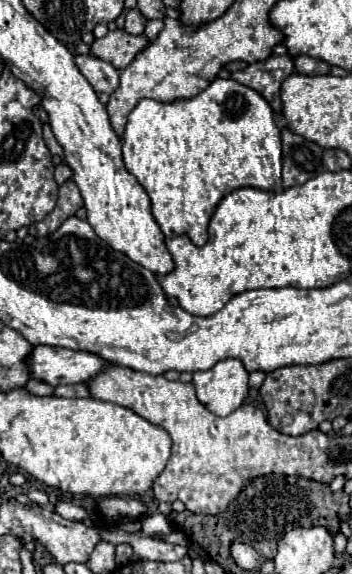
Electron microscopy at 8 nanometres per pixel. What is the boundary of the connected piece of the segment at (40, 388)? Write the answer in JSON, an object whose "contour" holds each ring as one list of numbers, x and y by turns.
{"contour":[[29,379,29,381,25,383,25,389,27,389,31,395,37,395,37,397,53,395,53,387,47,385,47,383,39,383,37,379]]}

